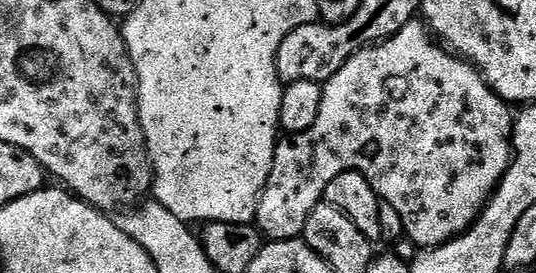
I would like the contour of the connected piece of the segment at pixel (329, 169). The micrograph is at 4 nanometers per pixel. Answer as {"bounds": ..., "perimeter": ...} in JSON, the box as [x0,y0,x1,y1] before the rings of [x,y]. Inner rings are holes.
{"bounds":[255,19,515,250],"perimeter":[[[420,19],[409,20],[407,26],[403,26],[403,30],[399,30],[388,39],[382,40],[381,43],[373,44],[372,47],[355,54],[345,63],[343,70],[339,70],[339,74],[335,74],[331,79],[325,81],[321,93],[323,102],[319,102],[319,118],[315,118],[315,126],[311,126],[311,130],[303,130],[294,136],[286,135],[277,141],[271,174],[267,178],[267,186],[261,191],[255,221],[257,231],[266,241],[298,239],[304,233],[307,218],[311,218],[311,210],[315,210],[315,206],[319,206],[324,201],[327,186],[331,186],[331,182],[335,182],[335,178],[339,178],[339,174],[358,172],[363,174],[363,178],[367,178],[367,182],[375,190],[377,197],[382,202],[389,204],[395,210],[395,214],[399,214],[399,218],[403,218],[408,243],[418,244],[418,249],[421,250],[438,248],[439,245],[463,235],[480,218],[481,211],[485,209],[493,191],[501,185],[501,179],[505,177],[509,164],[513,161],[515,116],[510,105],[497,97],[495,90],[491,90],[489,83],[481,77],[480,72],[472,64],[435,42],[429,29]]]}

